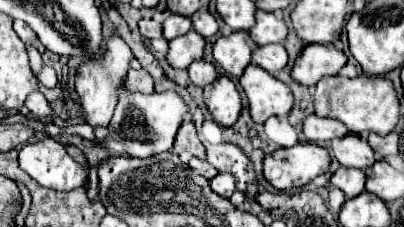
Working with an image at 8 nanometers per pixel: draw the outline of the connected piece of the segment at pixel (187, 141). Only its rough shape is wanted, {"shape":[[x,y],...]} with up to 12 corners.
{"shape":[[190,119],[176,135],[174,151],[190,151],[198,159],[206,159],[206,147],[196,135]]}

